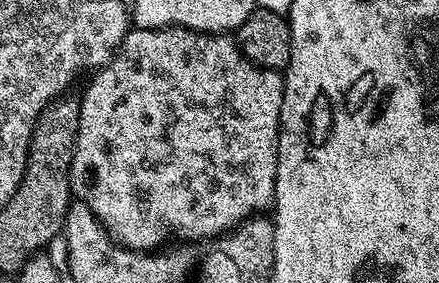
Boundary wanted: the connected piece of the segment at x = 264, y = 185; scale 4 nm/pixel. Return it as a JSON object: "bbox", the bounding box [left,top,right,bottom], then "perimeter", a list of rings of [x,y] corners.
{"bbox":[70,28,284,252],"perimeter":[[[131,28],[124,36],[114,57],[93,75],[94,78],[80,94],[80,128],[76,136],[74,159],[70,165],[70,176],[75,187],[82,186],[90,178],[90,187],[85,194],[85,202],[90,211],[98,217],[98,222],[121,245],[141,252],[159,247],[160,240],[174,232],[184,240],[215,238],[234,229],[239,222],[255,215],[271,205],[276,188],[276,168],[278,167],[278,129],[280,112],[284,104],[283,75],[276,70],[263,70],[253,66],[242,55],[238,43],[226,34],[198,34],[195,30],[167,28],[165,30],[140,30]]]}

